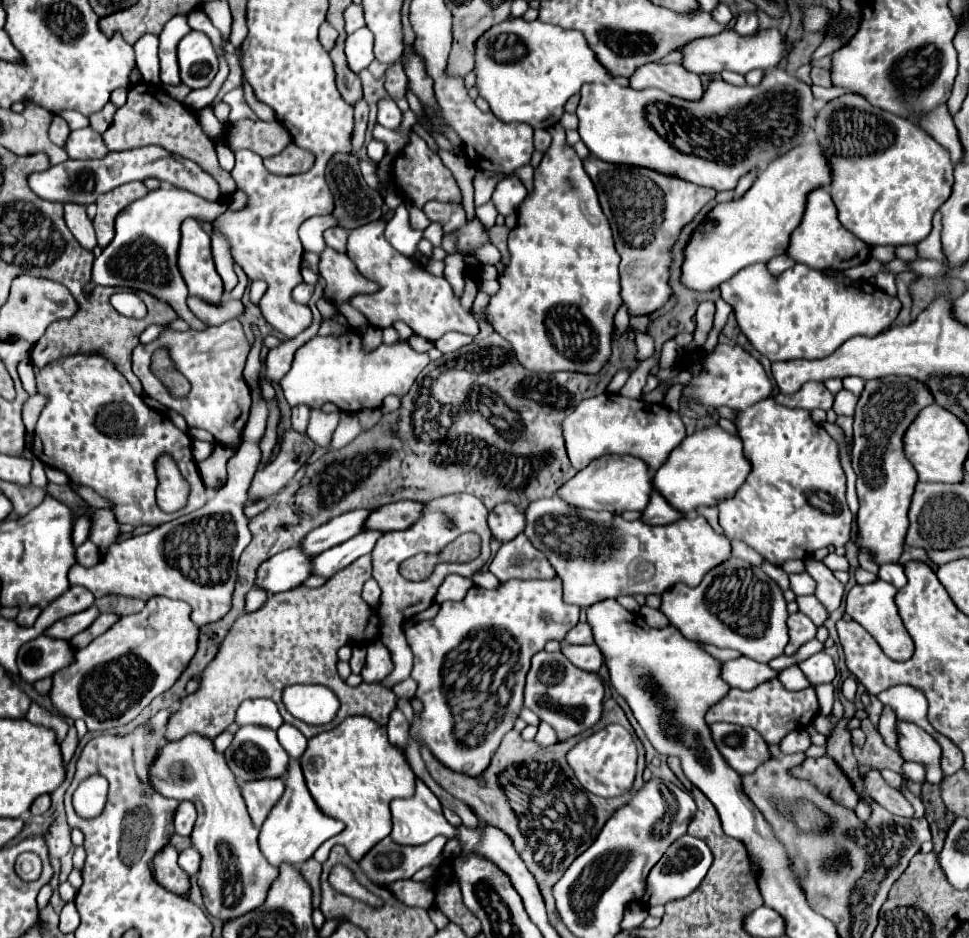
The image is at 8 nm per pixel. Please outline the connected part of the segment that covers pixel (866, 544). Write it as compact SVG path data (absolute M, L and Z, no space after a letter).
M883 377L883 379L871 379L865 383L865 391L857 403L855 409L855 423L853 423L853 469L857 473L857 497L859 497L859 513L857 513L857 539L855 545L859 551L869 551L873 561L877 565L881 563L897 563L903 545L905 545L905 535L909 527L907 511L911 505L911 497L917 485L917 473L913 465L905 459L903 455L903 433L911 425L911 421L917 417L917 413L931 405L933 397L925 385L921 385L915 379L909 377Z

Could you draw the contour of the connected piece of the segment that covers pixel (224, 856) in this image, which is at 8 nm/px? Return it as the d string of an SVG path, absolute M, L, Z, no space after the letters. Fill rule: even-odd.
M187 735L179 741L167 743L149 765L149 783L163 797L189 799L199 809L191 843L201 853L197 881L207 911L213 917L227 921L259 907L279 875L279 869L265 861L265 855L257 845L259 831L253 827L245 809L237 779L227 767L225 757L213 749L213 741L201 735Z

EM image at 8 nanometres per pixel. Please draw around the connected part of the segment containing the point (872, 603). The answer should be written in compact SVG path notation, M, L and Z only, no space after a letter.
M881 579L867 583L867 585L855 585L847 593L847 613L879 641L879 645L887 657L891 657L895 661L905 661L913 653L913 641L911 641L909 633L905 631L901 617L897 613L897 605L893 601L895 593L897 593L897 589Z

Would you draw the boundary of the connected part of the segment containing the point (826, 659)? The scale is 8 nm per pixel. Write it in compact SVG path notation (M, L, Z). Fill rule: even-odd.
M825 651L815 653L809 659L801 661L799 663L799 669L805 673L805 677L809 679L809 683L813 687L815 685L821 685L821 683L831 683L835 679L835 675L837 675L835 663L833 663L831 655L827 655Z

